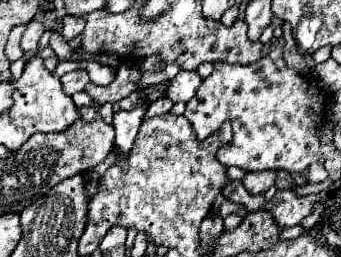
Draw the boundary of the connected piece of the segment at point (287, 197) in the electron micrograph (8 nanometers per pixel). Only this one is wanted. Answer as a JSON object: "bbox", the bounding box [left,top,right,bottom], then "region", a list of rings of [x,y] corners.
{"bbox":[266,189,320,227],"region":[[[292,189],[278,191],[274,199],[268,201],[266,209],[274,215],[280,227],[292,227],[298,225],[304,217],[308,217],[314,211],[314,205],[320,201],[318,195],[296,195]]]}

